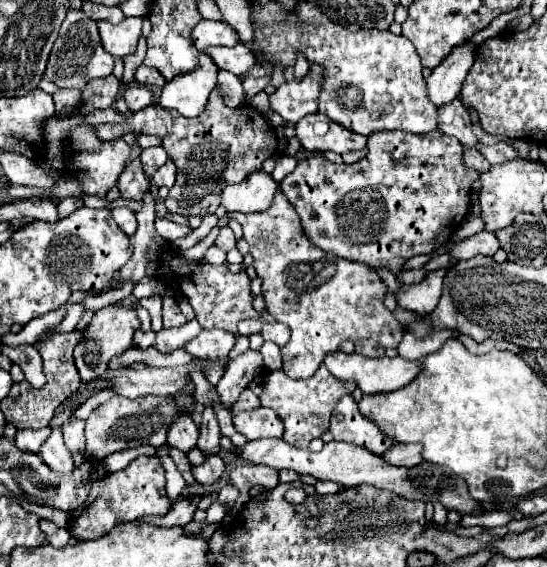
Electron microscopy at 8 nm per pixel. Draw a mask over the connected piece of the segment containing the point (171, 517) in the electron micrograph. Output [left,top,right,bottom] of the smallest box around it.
[137,496,199,528]

